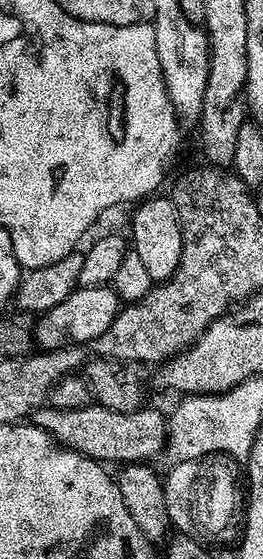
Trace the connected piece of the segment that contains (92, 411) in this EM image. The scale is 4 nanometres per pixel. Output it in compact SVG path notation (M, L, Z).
M44 405L35 412L33 423L51 436L60 447L107 465L147 463L154 455L162 456L167 446L168 416L162 415L150 405L144 405L137 411L114 411L98 405L88 405L81 409L57 409Z

